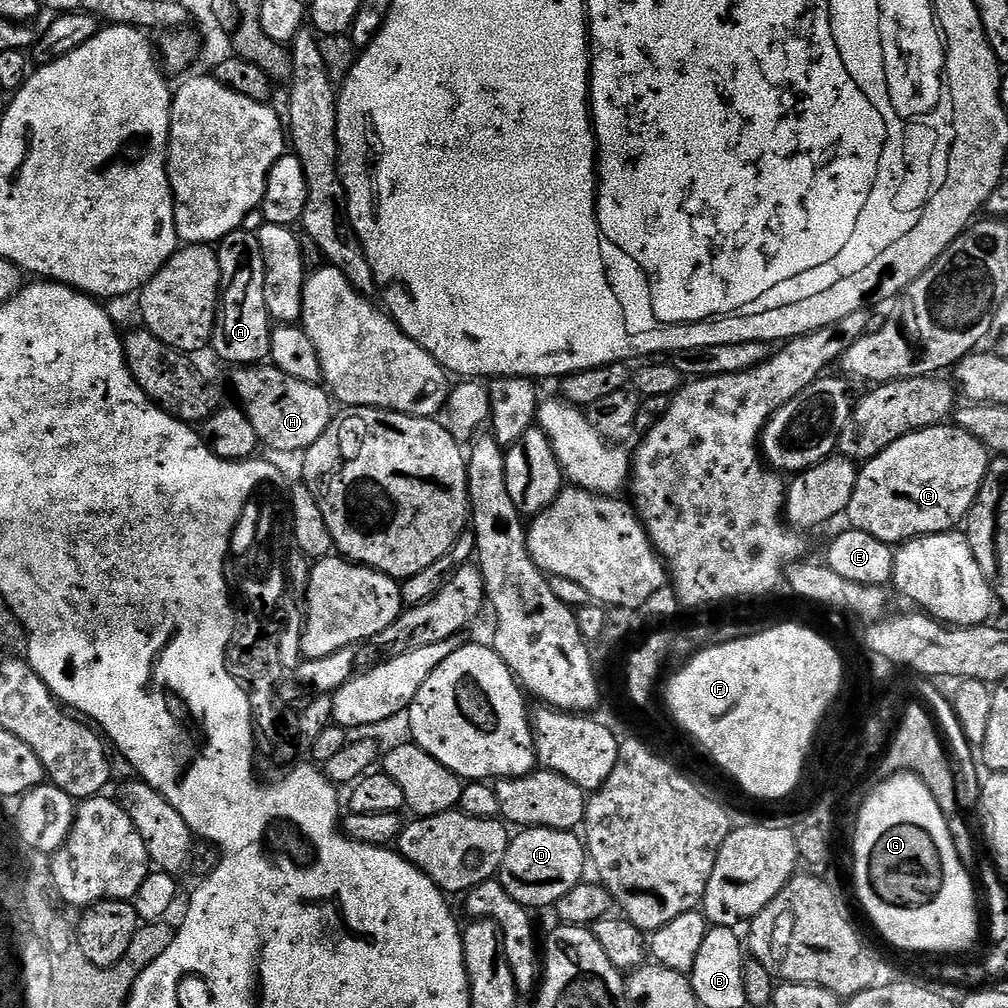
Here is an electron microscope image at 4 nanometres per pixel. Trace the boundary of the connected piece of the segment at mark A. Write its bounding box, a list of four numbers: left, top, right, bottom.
[211,232,274,366]

